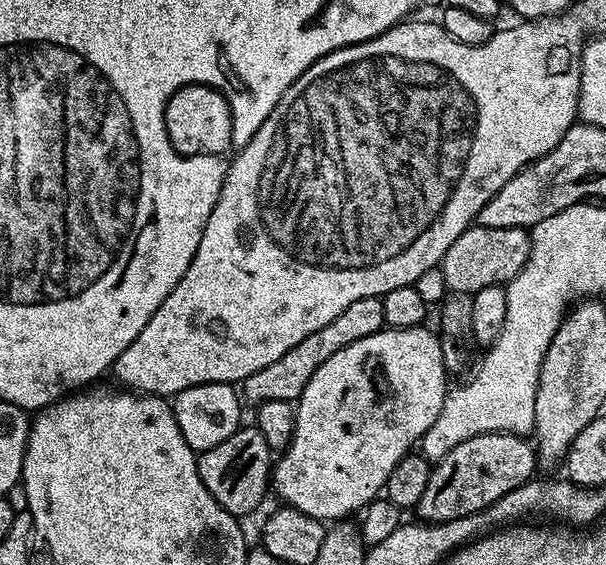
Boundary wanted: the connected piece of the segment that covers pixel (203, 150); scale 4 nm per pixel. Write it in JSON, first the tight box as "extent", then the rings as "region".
{"extent":[165,84,234,156],"region":[[[188,84],[170,96],[165,106],[165,128],[173,148],[182,156],[222,156],[234,144],[231,108],[219,89],[206,84]]]}

